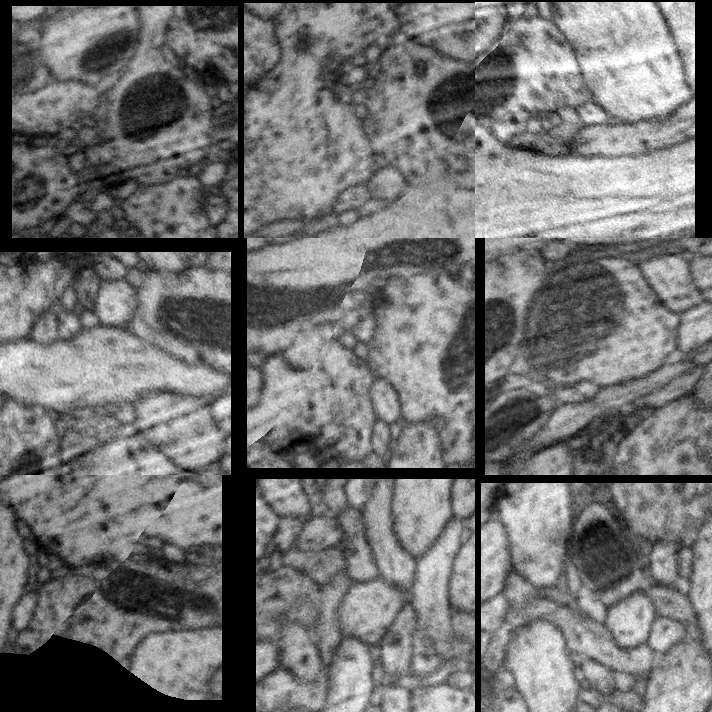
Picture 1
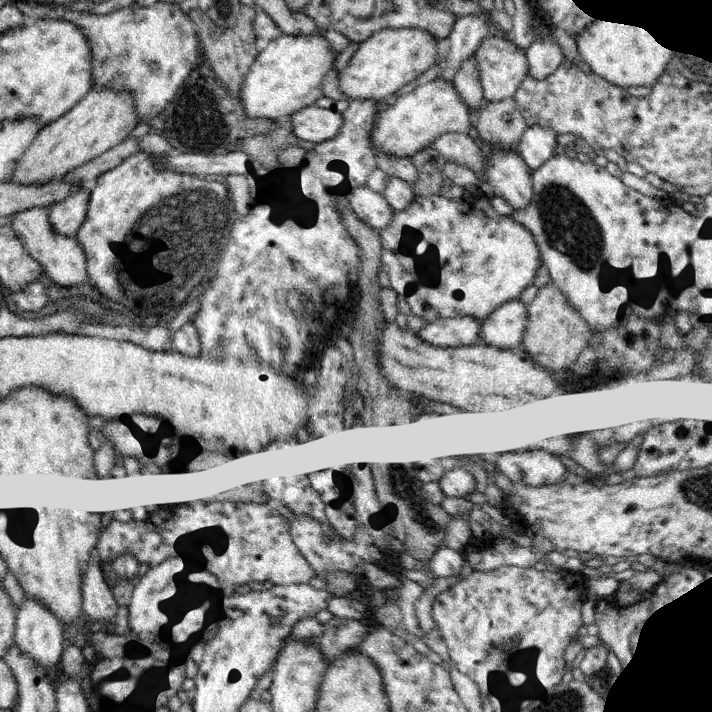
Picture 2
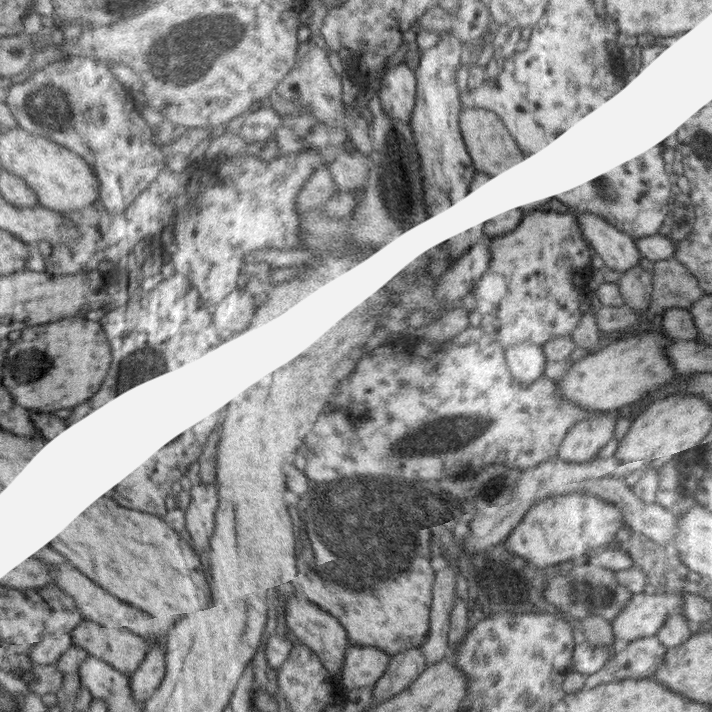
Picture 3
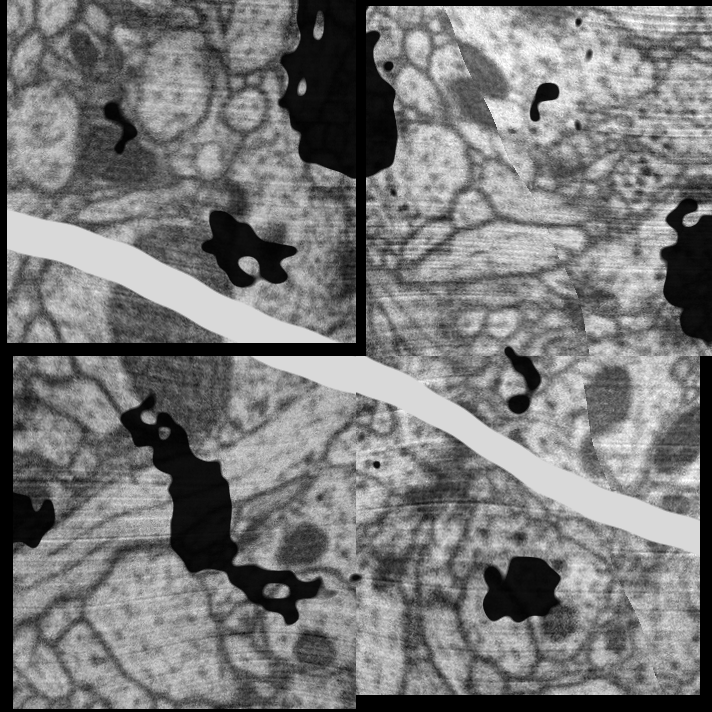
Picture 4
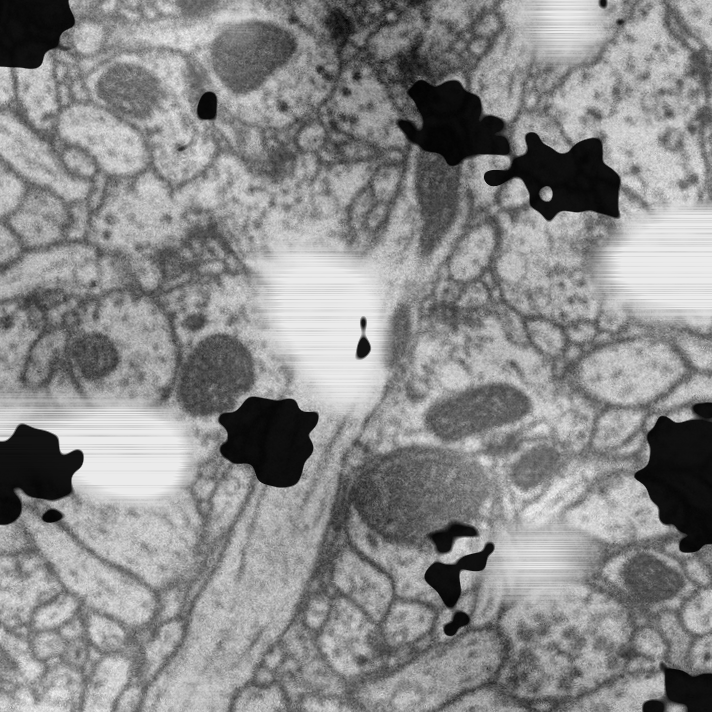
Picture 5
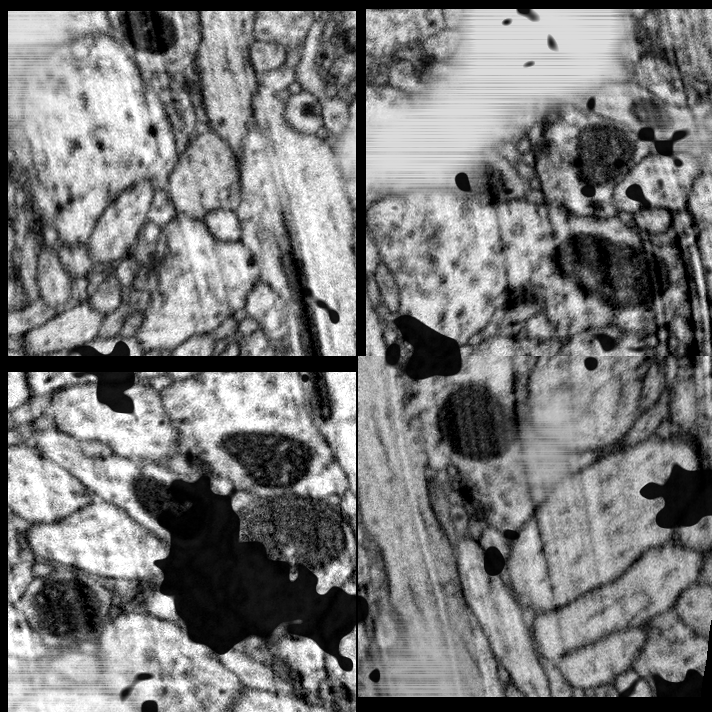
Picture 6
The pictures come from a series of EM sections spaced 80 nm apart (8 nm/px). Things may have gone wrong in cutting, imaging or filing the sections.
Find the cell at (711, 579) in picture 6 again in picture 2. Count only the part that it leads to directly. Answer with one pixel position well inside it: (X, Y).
(0, 690)

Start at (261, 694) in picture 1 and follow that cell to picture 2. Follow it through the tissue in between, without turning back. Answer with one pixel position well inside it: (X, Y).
(543, 57)

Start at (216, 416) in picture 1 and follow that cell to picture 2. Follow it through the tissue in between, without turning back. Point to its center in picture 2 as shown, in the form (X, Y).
(504, 327)

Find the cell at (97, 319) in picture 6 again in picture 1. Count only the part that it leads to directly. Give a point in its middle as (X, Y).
(361, 565)

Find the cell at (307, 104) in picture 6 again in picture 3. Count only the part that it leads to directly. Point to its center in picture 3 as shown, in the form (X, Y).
(398, 91)

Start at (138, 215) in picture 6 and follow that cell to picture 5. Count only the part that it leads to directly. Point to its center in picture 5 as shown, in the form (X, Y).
(628, 218)

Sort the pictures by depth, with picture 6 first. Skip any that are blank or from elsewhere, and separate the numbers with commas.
6, 1, 5, 3, 4, 2

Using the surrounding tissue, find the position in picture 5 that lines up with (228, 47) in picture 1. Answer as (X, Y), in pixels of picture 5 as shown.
(171, 116)

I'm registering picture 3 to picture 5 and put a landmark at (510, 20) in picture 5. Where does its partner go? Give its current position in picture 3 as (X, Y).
(445, 12)

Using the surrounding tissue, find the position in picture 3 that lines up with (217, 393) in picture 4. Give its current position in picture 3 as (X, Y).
(345, 491)

